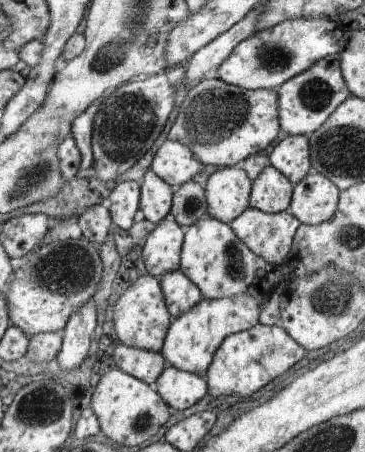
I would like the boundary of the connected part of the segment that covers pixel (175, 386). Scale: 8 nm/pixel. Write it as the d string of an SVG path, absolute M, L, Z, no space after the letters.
M167 366L158 382L157 391L169 404L169 407L184 411L198 403L206 393L209 393L209 384L206 377L198 373L181 371L173 366Z

